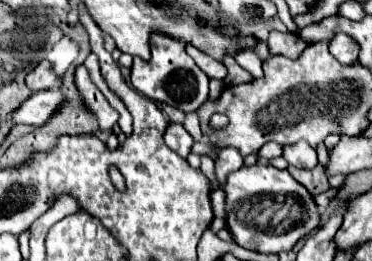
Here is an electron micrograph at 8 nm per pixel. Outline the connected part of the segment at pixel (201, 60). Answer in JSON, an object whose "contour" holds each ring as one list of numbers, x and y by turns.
{"contour":[[187,44,187,52,195,58,197,66,199,66,199,68,209,76,209,78,219,78,219,80,223,80,223,78,225,78,227,68,225,68,225,64,223,64,223,62,219,62,219,60,215,60,215,58,211,58,211,56,209,56,209,54,205,54,203,50,195,48,193,44]]}

